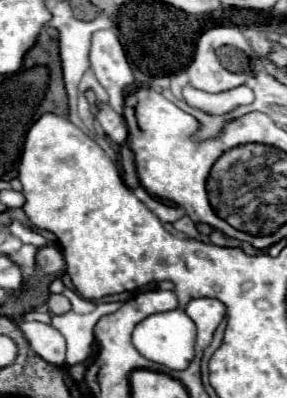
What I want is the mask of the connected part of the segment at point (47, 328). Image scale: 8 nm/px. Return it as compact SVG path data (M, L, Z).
M21 322L19 324L23 336L27 338L29 346L49 364L63 366L65 364L65 342L63 334L55 330L51 324L43 322Z

